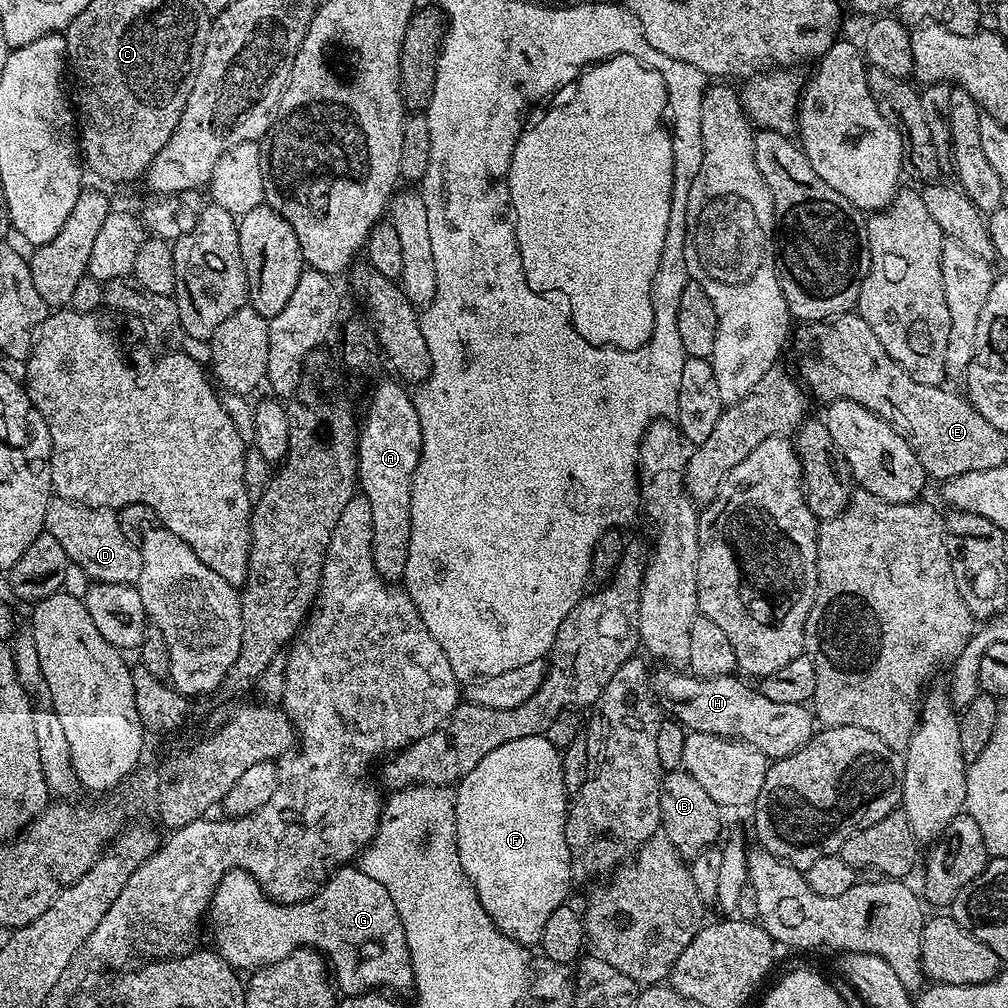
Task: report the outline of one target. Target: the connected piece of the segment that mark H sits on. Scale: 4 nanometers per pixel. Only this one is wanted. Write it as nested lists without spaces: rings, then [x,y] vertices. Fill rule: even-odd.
[[[660,666],[660,669],[653,671],[651,673],[652,677],[652,689],[656,691],[657,697],[666,705],[668,703],[668,708],[673,712],[671,714],[677,721],[680,722],[687,729],[688,732],[701,732],[702,734],[712,734],[716,736],[721,736],[727,738],[729,741],[740,740],[744,744],[749,744],[750,746],[754,746],[758,750],[762,750],[762,754],[766,757],[771,758],[773,761],[780,760],[784,756],[789,756],[790,754],[794,754],[799,748],[802,746],[806,746],[806,742],[810,742],[814,735],[814,727],[812,728],[812,724],[814,725],[814,716],[811,711],[805,705],[802,704],[787,704],[786,702],[770,702],[770,698],[766,698],[761,692],[759,692],[755,687],[752,688],[745,682],[743,679],[736,680],[737,677],[735,675],[730,676],[697,676],[695,674],[687,674],[688,676],[683,676],[683,671],[677,670],[672,666]]]

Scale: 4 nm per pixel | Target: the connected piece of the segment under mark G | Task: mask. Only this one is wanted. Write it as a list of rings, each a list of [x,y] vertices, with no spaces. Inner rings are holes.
[[[341,866],[335,869],[324,881],[324,885],[301,904],[279,904],[277,900],[271,900],[249,872],[234,868],[221,878],[216,893],[212,895],[210,920],[211,916],[218,954],[237,970],[255,970],[286,958],[296,948],[311,948],[328,961],[335,987],[344,996],[358,996],[361,992],[373,990],[392,990],[388,988],[413,987],[406,930],[394,906],[394,898],[390,898],[382,882],[374,882],[374,878],[370,878],[370,874],[366,874],[359,866]]]

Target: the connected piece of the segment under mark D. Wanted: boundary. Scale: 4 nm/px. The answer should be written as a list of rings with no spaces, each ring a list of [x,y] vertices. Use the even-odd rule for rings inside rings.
[[[53,495],[46,506],[44,531],[54,534],[62,542],[69,561],[76,564],[92,582],[102,584],[135,585],[142,574],[142,554],[139,547],[122,534],[119,515],[110,508],[95,508],[85,504],[75,504]]]

